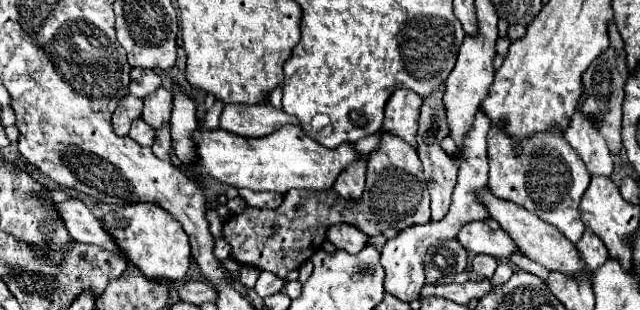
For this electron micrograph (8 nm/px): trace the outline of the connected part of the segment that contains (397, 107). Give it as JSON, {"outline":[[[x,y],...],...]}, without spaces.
{"outline":[[[396,90],[386,104],[380,130],[392,130],[392,134],[404,138],[404,142],[412,142],[412,146],[416,148],[420,106],[422,98],[414,90]]]}

